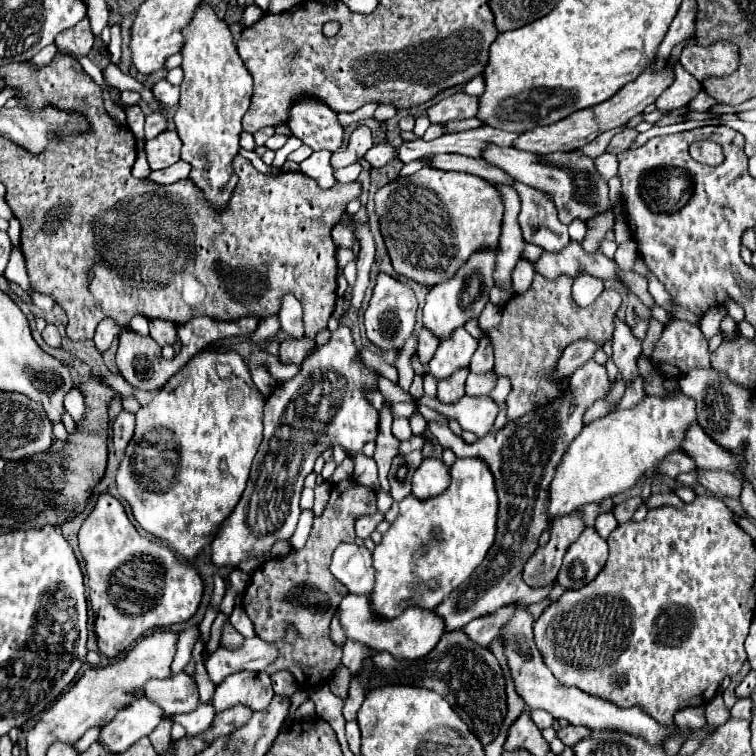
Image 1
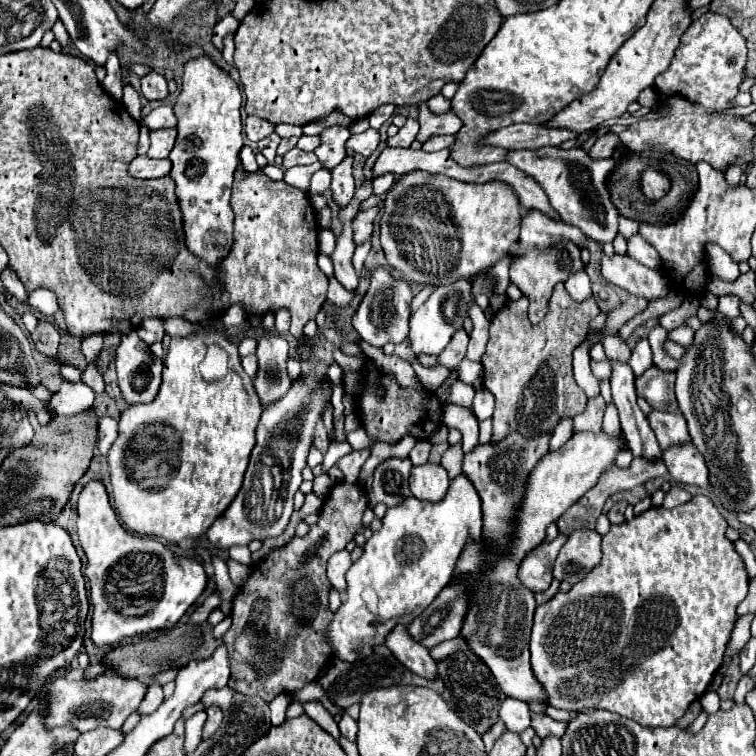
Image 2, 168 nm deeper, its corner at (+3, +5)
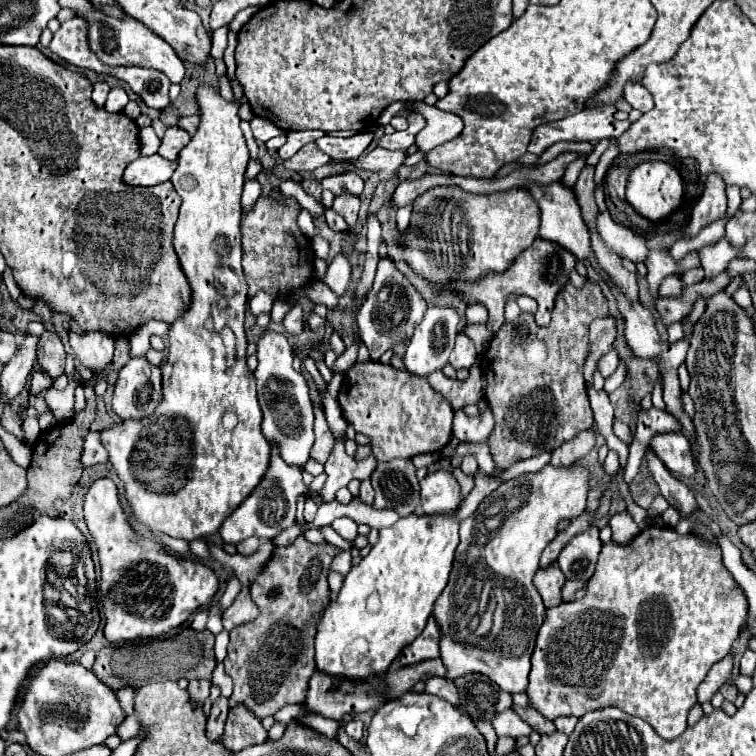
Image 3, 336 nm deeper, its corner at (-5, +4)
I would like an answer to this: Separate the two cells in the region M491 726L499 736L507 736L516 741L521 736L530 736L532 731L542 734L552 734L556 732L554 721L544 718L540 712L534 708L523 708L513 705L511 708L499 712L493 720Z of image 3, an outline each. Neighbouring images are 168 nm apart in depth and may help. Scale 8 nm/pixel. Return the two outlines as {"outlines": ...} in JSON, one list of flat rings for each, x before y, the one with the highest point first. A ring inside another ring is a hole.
{"outlines":[[[513,705,511,706,511,711,516,712,516,715,520,716,524,722,531,726,533,731,536,730,536,732,539,732,540,735,552,734,552,732,557,731,554,721,544,718,540,712,534,710,532,707,523,708]],[[511,708,504,710,504,712,499,712,491,720,491,726,498,734,498,737,507,736,514,741,521,736,530,736,530,733,533,731,528,723,516,715,516,712,511,711]]]}

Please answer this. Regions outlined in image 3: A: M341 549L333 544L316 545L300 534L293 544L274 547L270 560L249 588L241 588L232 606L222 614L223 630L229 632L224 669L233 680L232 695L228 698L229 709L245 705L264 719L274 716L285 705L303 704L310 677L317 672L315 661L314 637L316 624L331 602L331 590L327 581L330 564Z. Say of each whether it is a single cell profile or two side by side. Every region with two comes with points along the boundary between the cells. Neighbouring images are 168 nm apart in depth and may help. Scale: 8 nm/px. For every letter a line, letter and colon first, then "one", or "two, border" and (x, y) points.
A: two, border (249, 588), (251, 600), (258, 612), (253, 619), (237, 625), (229, 632)

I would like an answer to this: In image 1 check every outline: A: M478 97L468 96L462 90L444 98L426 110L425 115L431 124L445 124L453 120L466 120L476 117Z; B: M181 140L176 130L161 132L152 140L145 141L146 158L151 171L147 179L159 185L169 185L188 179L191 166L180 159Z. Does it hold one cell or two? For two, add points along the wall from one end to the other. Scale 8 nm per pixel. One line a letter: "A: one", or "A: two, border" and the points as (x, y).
A: one
B: two, border (179, 159), (166, 167), (151, 171)

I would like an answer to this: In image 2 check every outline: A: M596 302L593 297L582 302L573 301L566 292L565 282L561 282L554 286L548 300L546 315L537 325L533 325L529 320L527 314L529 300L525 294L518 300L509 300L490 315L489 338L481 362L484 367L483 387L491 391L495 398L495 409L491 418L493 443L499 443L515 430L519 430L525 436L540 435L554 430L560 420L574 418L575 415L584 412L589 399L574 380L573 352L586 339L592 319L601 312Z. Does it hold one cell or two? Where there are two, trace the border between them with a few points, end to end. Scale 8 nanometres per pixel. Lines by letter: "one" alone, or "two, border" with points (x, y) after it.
A: one

